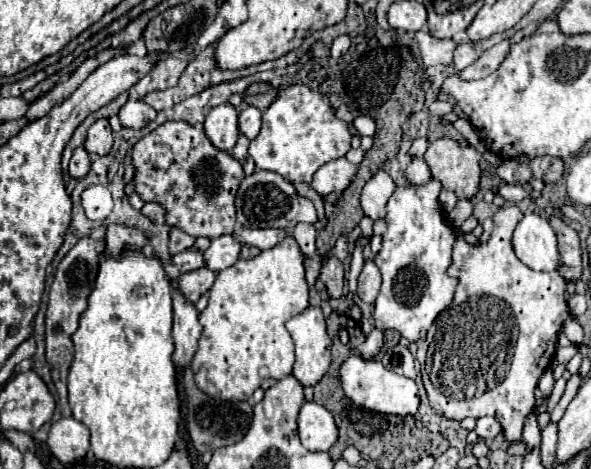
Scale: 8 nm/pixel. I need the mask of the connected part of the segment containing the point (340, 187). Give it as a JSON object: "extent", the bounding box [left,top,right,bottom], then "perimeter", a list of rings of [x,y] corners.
{"extent":[310,158,358,196],"perimeter":[[[346,158],[332,160],[332,162],[324,164],[324,168],[320,168],[320,172],[316,172],[310,186],[322,196],[328,196],[328,194],[340,196],[352,182],[352,178],[356,176],[356,168],[358,166]]]}

